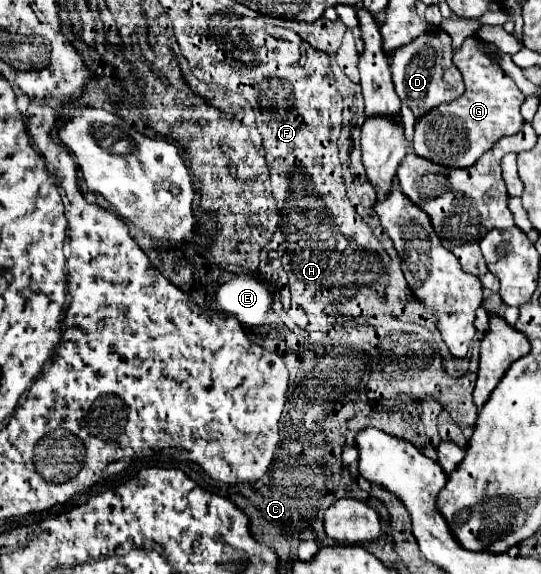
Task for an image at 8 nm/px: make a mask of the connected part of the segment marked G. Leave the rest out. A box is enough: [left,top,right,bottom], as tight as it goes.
[415,38,525,168]

